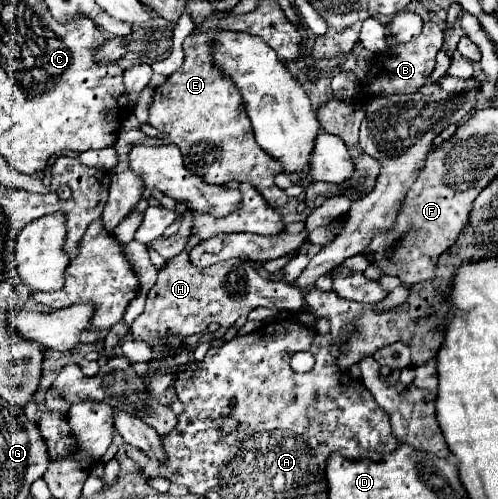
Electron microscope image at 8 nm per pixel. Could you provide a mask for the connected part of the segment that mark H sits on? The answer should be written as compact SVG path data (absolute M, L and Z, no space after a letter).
M187 250L181 251L173 259L167 261L165 267L159 270L157 283L147 295L145 311L133 321L131 333L139 341L147 341L151 345L151 339L155 335L163 337L165 331L171 331L173 335L187 337L193 333L203 333L209 323L217 323L225 329L233 327L233 323L247 315L255 307L267 307L267 309L281 309L281 311L303 311L307 309L305 297L299 289L287 285L287 283L273 283L263 279L251 263L243 259L229 259L205 269L193 267L189 263Z

